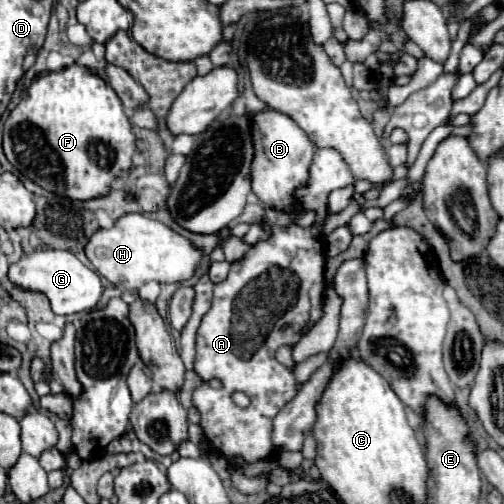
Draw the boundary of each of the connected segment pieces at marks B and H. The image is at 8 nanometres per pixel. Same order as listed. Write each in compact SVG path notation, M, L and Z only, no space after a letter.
M277 110L257 112L252 119L252 138L254 158L251 162L251 184L253 192L259 196L263 206L271 206L277 210L293 208L293 190L307 182L309 164L315 152L313 142L307 134L285 114Z
M125 214L115 220L113 228L97 230L85 244L85 256L95 270L121 290L139 290L145 282L181 282L193 276L201 260L201 250L193 248L187 238L169 230L157 220L143 214Z

